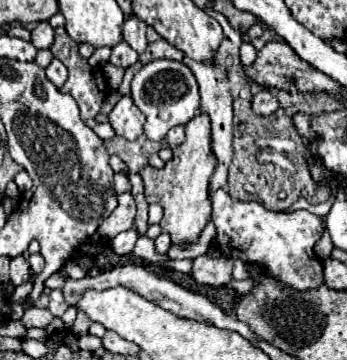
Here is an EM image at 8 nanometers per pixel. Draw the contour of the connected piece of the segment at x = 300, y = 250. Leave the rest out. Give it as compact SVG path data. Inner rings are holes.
M224 189L210 195L212 201L212 221L216 225L218 249L228 257L240 257L248 263L266 265L266 273L274 275L282 283L294 289L312 289L324 283L323 264L314 255L314 245L322 237L324 221L310 211L276 213L264 209L260 203L242 203L232 199Z

